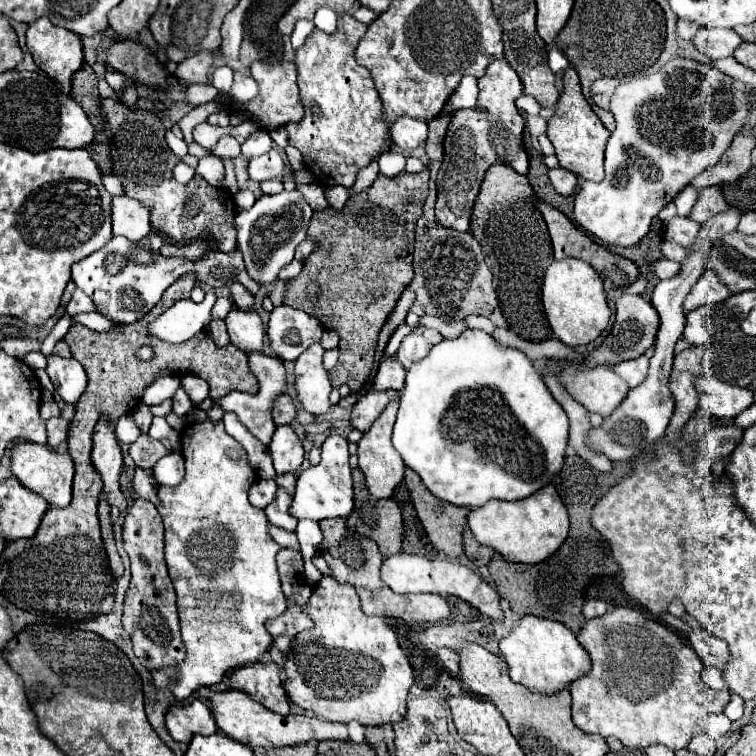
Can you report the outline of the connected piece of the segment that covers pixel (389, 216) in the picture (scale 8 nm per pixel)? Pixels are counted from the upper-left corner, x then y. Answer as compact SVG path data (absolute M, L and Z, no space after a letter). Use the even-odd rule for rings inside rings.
M425 167L421 173L403 173L401 177L377 177L377 181L365 189L359 195L353 195L343 211L337 211L333 207L327 207L323 211L315 211L309 233L317 243L317 249L303 261L303 271L297 279L285 283L285 295L283 303L309 313L311 317L319 319L325 329L331 329L339 335L339 363L335 369L329 371L331 385L341 387L349 385L351 391L359 391L363 383L367 381L371 367L373 367L373 355L377 345L377 335L381 331L381 325L393 311L393 305L397 303L397 297L401 291L409 285L413 279L413 245L415 245L415 221L423 213L423 203L429 195L429 169ZM317 281L321 285L321 295L309 297L305 293L307 283Z

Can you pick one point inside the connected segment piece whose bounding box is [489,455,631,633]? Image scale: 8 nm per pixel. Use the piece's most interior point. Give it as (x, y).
(554, 589)

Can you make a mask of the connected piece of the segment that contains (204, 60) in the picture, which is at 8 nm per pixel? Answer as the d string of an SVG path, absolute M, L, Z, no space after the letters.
M199 53L193 57L187 57L177 65L175 77L181 85L189 87L195 83L207 83L207 71L215 59L215 53Z

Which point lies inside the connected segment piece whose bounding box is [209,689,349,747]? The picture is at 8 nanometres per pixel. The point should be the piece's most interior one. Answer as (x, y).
(236, 714)

